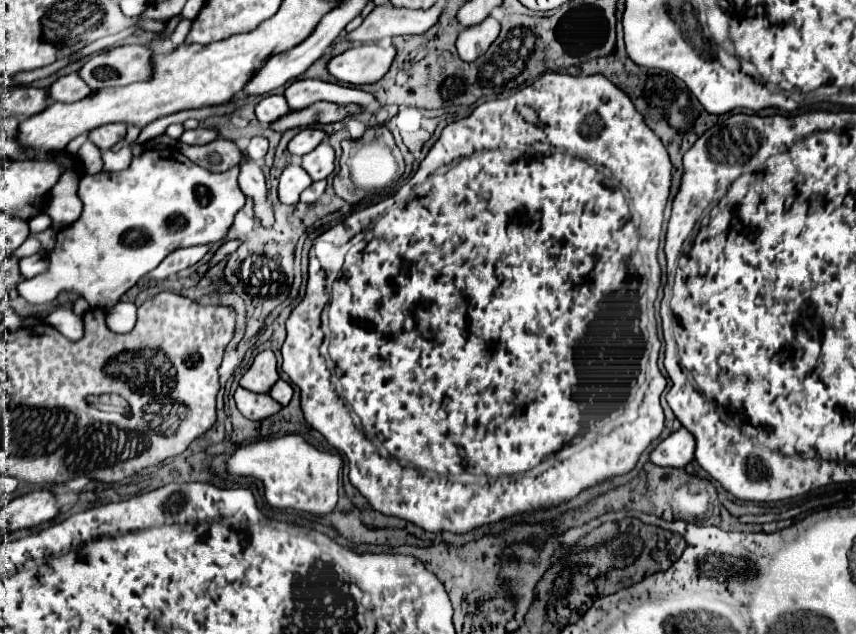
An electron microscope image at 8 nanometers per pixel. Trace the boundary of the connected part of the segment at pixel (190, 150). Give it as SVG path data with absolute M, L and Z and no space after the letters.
M219 139L207 145L181 145L181 153L207 171L229 171L241 159L241 151L233 141Z

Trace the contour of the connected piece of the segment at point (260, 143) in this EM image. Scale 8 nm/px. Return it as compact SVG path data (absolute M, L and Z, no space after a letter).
M253 137L247 145L247 155L253 159L253 161L261 161L267 153L267 139L265 137Z

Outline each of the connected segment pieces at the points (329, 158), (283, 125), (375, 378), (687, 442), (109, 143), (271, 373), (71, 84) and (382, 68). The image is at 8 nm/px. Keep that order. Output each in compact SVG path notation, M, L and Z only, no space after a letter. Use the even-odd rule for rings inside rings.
M325 141L317 145L309 155L301 157L301 167L309 173L313 181L327 179L333 173L333 163L335 163L335 151Z
M319 101L319 103L311 105L309 109L291 111L289 115L285 115L279 121L271 123L269 127L275 129L275 131L287 131L287 129L293 129L293 127L309 127L309 125L317 125L317 123L333 123L333 121L341 119L339 115L335 115L335 111L337 111L337 105Z
M545 73L545 75L537 77L531 85L521 89L515 89L515 91L513 91L513 93L509 93L509 95L503 95L503 97L497 97L497 99L482 103L479 107L475 107L475 111L473 111L469 117L449 123L449 125L443 129L441 137L439 137L439 139L437 139L437 143L431 147L429 155L423 159L423 163L421 163L421 165L437 165L437 167L435 167L435 171L433 171L433 173L429 173L421 183L407 183L407 185L405 185L405 187L403 187L395 197L391 197L391 199L387 198L386 201L379 203L379 205L371 205L364 209L355 210L352 215L349 215L349 217L346 217L343 221L327 229L327 231L319 237L321 241L327 241L327 243L314 243L314 250L319 259L315 257L313 249L311 249L311 253L309 253L309 283L307 283L307 295L305 295L305 299L303 299L303 301L301 301L301 303L291 311L291 315L289 315L289 319L287 319L287 339L285 339L283 347L281 347L281 355L283 355L283 371L285 371L285 373L291 377L291 381L301 389L301 407L303 407L305 421L307 421L313 429L317 429L317 431L327 439L327 443L329 443L329 445L333 445L337 451L345 453L345 457L349 459L349 481L351 481L351 483L361 491L361 495L363 495L363 497L373 505L373 509L375 509L375 511L379 511L379 513L383 513L383 515L401 517L401 519L405 519L405 521L411 521L411 523L419 525L419 527L421 527L421 529L425 529L425 531L453 531L453 533L465 533L465 531L471 531L471 529L481 527L481 525L487 525L487 523L497 523L497 521L501 521L503 517L511 517L511 515L521 513L521 511L533 511L533 509L539 509L539 507L557 505L559 501L569 501L571 497L575 497L575 495L577 495L579 491L583 491L585 487L591 487L591 485L595 485L595 483L599 483L599 481L603 481L603 479L607 479L607 477L611 477L611 475L623 475L623 473L629 473L629 471L635 467L635 463L637 463L639 455L647 449L647 445L649 445L653 439L657 439L657 437L661 435L661 431L663 431L663 421L665 421L665 417L663 417L663 409L661 409L660 397L661 393L663 393L663 389L665 389L665 385L667 385L667 381L665 381L665 377L663 377L658 367L658 358L662 341L658 337L654 307L661 278L661 269L657 259L659 235L662 233L663 209L665 209L665 203L667 203L669 187L671 187L671 161L669 161L669 155L667 155L667 151L665 151L663 143L661 143L661 141L657 139L657 135L655 135L655 133L651 133L651 129L643 123L643 115L641 115L641 113L637 113L637 109L633 107L631 99L629 99L629 97L625 97L625 93L623 93L621 89L617 89L617 87L615 87L609 79L605 79L603 75L571 77L571 75L563 75L563 73ZM539 141L549 143L549 145L557 145L557 147L565 147L565 153L541 153L541 151L531 149L531 145L533 145L533 143L539 143ZM447 163L455 163L455 165L453 165L447 173L440 173L439 167L443 167L443 165L447 165ZM619 183L621 183L621 185L625 185L625 187L629 189L631 197L633 197L633 207L635 207L635 209L637 209L637 213L641 215L641 225L639 225L641 237L645 237L648 241L648 257L643 257L645 261L637 261L635 265L633 265L633 259L631 259L631 257L633 257L633 253L635 253L635 249L637 249L639 231L637 231L637 229L633 227L633 223L631 223L628 206L630 203L630 201L628 201L629 196L626 193L621 193L621 189L617 185ZM363 229L365 229L365 239L363 239L361 243L354 245L356 243L352 239L357 235L357 233L359 233L359 231L363 231ZM643 271L647 273L649 282L643 282L643 284L641 284L641 273L643 273ZM336 363L337 367L343 371L343 375L341 375L341 387L343 387L343 397L345 397L343 401L345 401L345 403L349 403L349 405L353 407L353 411L355 411L355 413L359 415L359 419L361 419L361 425L375 427L375 437L383 443L383 447L389 451L389 455L391 455L391 457L405 459L405 461L409 461L413 467L409 467L409 465L407 465L407 467L399 467L399 463L393 463L393 459L381 457L381 455L379 455L379 451L373 447L369 433L367 433L367 431L363 431L363 429L357 429L357 427L355 427L355 423L351 421L351 415L349 415L349 407L339 399L338 392L335 392L333 385L331 385L331 371L336 368ZM415 373L419 373L419 389L417 389L417 391L415 391ZM593 373L595 373L595 393L583 393L583 389L581 389L581 387L589 387L589 383L593 383ZM437 379L441 381L441 385L439 385L441 395L437 395L437 393L435 393L435 391L437 391L437 385L435 385L435 381L437 381ZM613 409L617 409L617 411L615 411L615 419L623 419L623 425L619 425L617 429L611 429L609 433L603 433L603 435L601 435L601 433L595 433L595 441L585 441L585 443L581 443L581 437L573 441L573 437L577 437L577 433L581 433L581 429L585 429L585 425L597 425L597 421L601 421L601 417L605 417L605 413L613 413ZM544 461L549 461L547 462L549 465L547 464L547 466L543 468L542 464ZM536 470L545 471L545 473L541 473L537 479L523 479L523 471L527 471L527 473L537 473Z
M681 427L649 453L649 461L661 467L685 467L693 459L693 449L693 435L685 427Z
M109 123L103 127L97 127L89 133L89 141L93 141L101 151L111 149L115 143L119 143L127 135L125 123Z
M261 351L247 373L241 377L239 385L253 391L253 393L269 393L271 387L277 383L277 361L273 351Z
M77 73L59 77L51 89L49 89L49 99L51 101L67 101L67 103L75 103L81 101L83 97L89 97L91 89L89 85L85 85L85 81L81 81L81 77Z
M381 43L359 45L333 57L327 63L327 69L337 81L343 83L351 85L375 83L389 71L389 65L393 65L395 55L397 55L395 45Z

